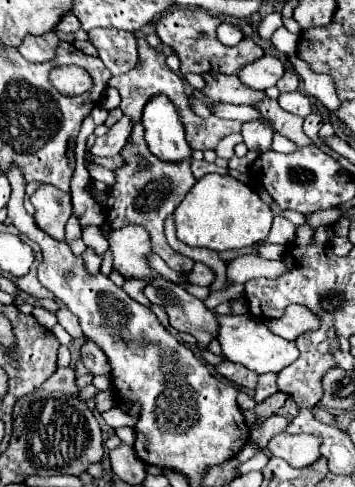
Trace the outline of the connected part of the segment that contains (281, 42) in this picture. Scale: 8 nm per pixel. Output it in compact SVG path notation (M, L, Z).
M280 26L274 34L272 34L272 44L284 52L284 54L296 54L296 48L298 48L298 36L288 32L284 26Z

